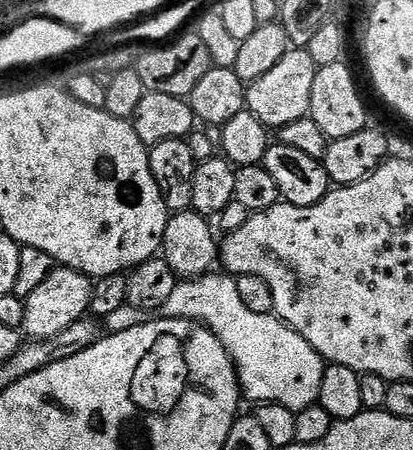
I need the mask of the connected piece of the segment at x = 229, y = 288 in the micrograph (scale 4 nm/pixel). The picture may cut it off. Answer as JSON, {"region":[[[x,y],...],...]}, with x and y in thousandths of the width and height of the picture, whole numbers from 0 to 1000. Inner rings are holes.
{"region":[[[511,602],[496,616],[433,622],[387,696],[395,707],[467,713],[508,731],[567,802],[576,853],[598,893],[678,896],[678,904],[719,913],[772,889],[780,836],[792,818],[780,791],[663,696],[620,700],[620,691],[600,691],[581,664],[581,647],[571,647],[564,613]]]}

